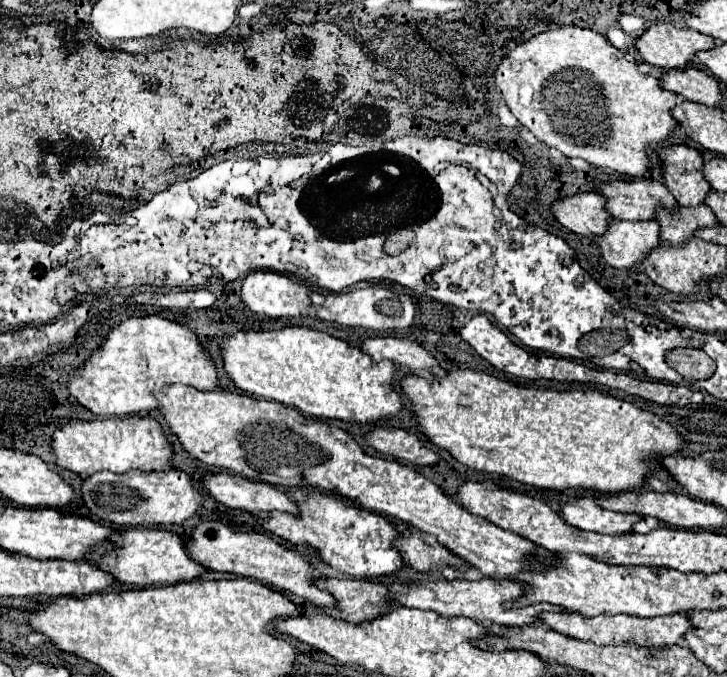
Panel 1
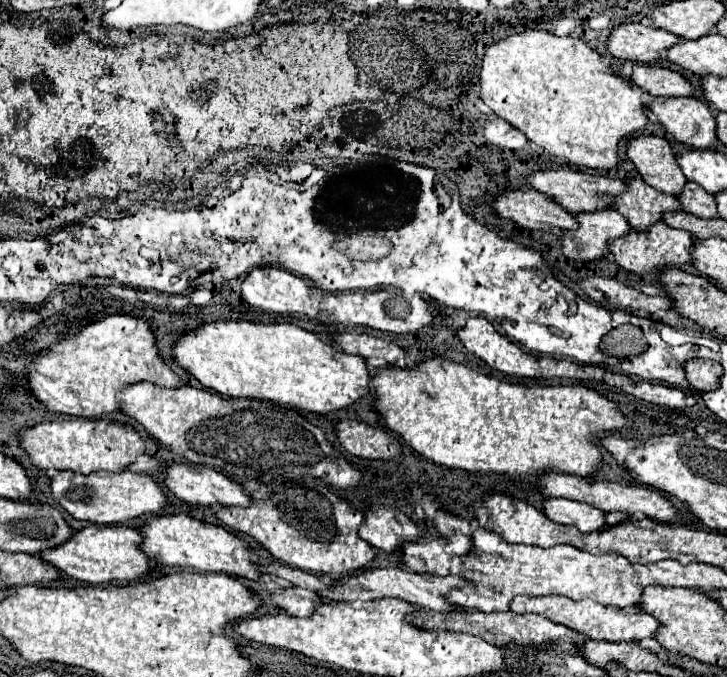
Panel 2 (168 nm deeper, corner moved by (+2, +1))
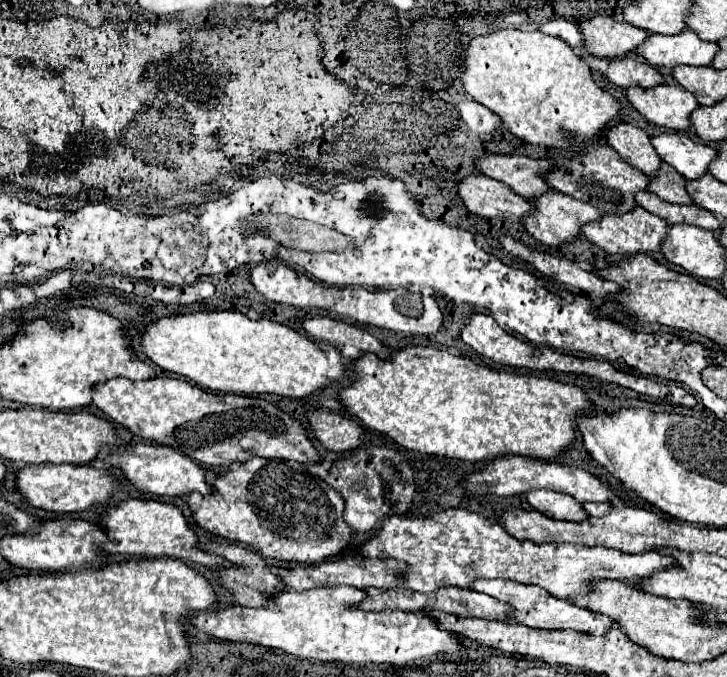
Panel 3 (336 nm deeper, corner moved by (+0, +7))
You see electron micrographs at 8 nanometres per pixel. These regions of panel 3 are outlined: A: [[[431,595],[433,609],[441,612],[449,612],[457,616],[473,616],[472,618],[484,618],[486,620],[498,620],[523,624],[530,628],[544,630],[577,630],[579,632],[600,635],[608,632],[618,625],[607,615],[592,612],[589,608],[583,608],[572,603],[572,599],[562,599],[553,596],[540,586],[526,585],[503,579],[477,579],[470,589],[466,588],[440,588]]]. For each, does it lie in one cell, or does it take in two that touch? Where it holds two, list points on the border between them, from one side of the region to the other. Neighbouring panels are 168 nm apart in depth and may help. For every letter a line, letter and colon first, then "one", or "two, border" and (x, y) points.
A: two, border (470, 589), (487, 593), (500, 601), (506, 602), (512, 609), (511, 619)

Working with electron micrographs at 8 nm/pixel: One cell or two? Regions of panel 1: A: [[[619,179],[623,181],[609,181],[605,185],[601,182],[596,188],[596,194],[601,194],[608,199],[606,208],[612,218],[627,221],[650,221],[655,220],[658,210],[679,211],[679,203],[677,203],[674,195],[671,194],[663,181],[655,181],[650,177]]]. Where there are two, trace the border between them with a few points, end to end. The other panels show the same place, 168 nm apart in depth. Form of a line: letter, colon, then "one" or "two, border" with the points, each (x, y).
A: one

